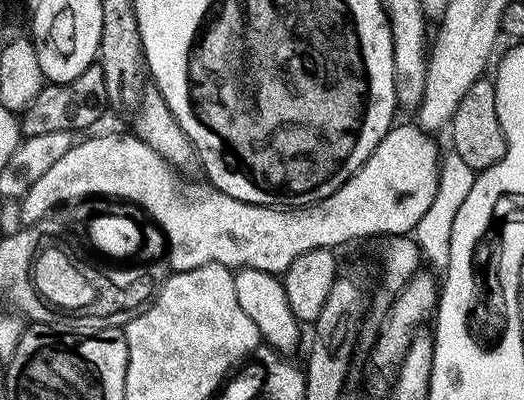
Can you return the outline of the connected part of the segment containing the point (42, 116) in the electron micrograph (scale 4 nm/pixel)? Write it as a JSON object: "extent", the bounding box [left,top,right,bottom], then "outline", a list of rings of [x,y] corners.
{"extent":[20,62,109,137],"outline":[[[93,62],[78,78],[70,83],[43,85],[39,94],[21,113],[20,128],[25,137],[44,133],[75,133],[98,123],[109,106],[105,75],[100,64]]]}

